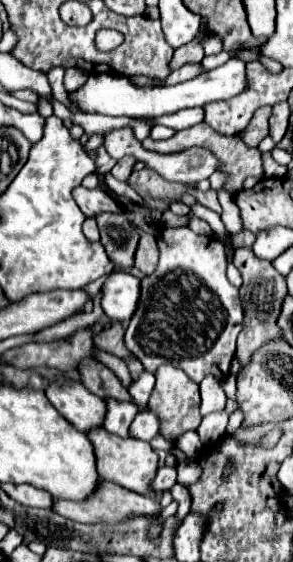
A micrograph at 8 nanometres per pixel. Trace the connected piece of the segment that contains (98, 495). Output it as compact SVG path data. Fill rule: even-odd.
M101 480L97 490L93 490L93 494L89 494L89 498L85 498L85 502L67 502L67 500L53 500L53 506L51 506L57 514L69 518L69 520L75 520L75 522L87 522L87 524L95 524L95 522L121 522L125 520L127 516L157 516L161 512L161 506L157 502L155 496L145 496L145 494L137 494L137 492L131 492L131 490L125 490L113 482L105 482Z

